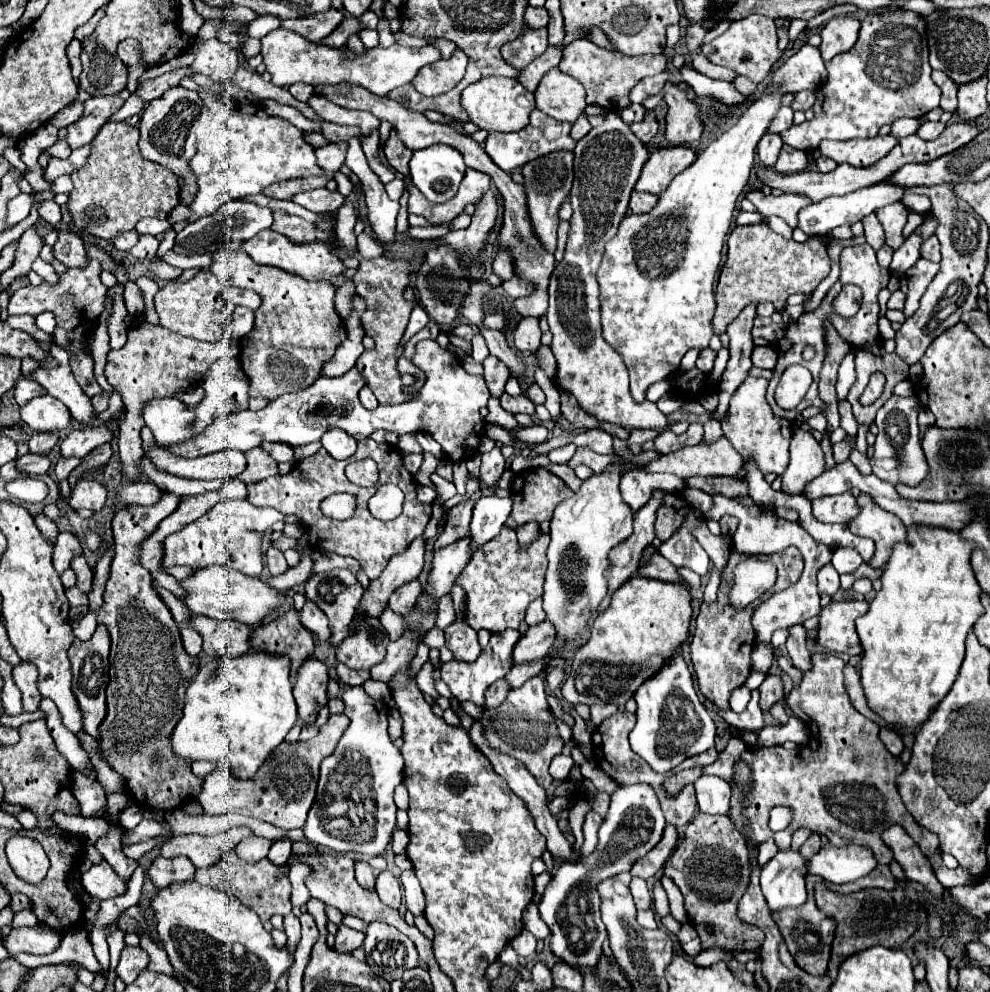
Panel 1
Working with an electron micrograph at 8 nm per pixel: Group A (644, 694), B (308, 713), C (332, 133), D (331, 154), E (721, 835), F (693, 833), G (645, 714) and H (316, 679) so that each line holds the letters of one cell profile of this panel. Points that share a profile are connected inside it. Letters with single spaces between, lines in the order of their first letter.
A G
B H
C
D
E F

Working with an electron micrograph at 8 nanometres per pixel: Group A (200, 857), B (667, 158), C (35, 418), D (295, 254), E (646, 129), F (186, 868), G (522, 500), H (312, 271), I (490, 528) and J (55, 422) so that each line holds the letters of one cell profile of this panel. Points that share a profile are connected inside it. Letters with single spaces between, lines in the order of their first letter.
A
B
C J
D H
E
F
G
I

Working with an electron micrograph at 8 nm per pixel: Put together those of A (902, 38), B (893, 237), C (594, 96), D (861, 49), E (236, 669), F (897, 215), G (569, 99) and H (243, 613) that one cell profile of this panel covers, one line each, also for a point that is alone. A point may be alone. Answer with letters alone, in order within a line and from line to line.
A D
B F
C
E
G
H

